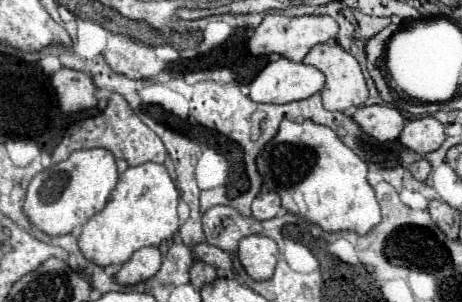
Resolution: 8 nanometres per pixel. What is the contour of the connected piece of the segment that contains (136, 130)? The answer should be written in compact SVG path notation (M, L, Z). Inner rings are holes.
M110 94L106 110L102 110L98 116L86 118L84 122L76 124L72 134L68 134L52 152L52 162L62 162L66 160L72 152L82 150L82 148L94 148L94 146L104 146L112 150L116 158L124 158L130 166L144 164L146 160L166 160L166 150L162 140L134 114L130 104L120 96L120 94Z

